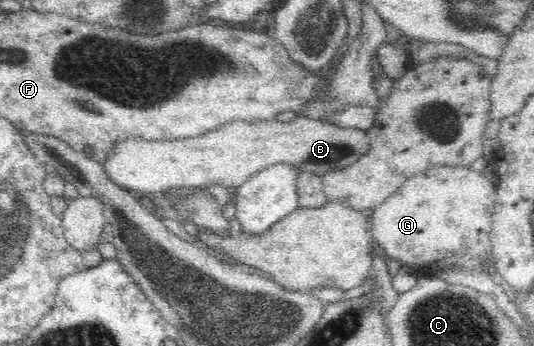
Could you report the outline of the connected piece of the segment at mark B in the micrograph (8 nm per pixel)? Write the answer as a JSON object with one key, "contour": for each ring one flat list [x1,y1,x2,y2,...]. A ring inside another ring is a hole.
{"contour":[[298,116,290,122,228,122,221,129,213,130,199,137,180,140,146,141,143,138,129,138,117,142,115,153,104,163,103,168,110,180,124,190,138,193,165,192,171,188,194,188,208,185,224,185,240,188,252,175,277,164,288,164,301,172,313,171,322,176,330,171,342,170,356,164,362,155,371,151,367,132,356,127,339,127,332,122,308,120]]}

